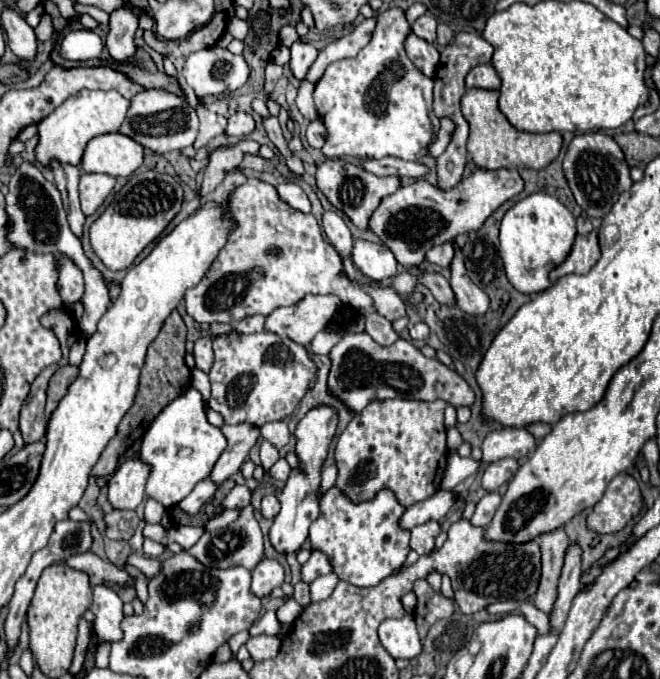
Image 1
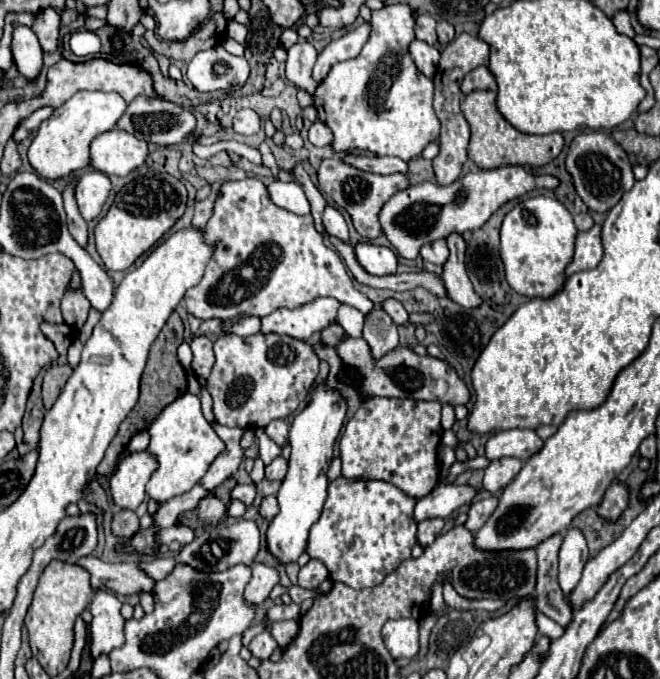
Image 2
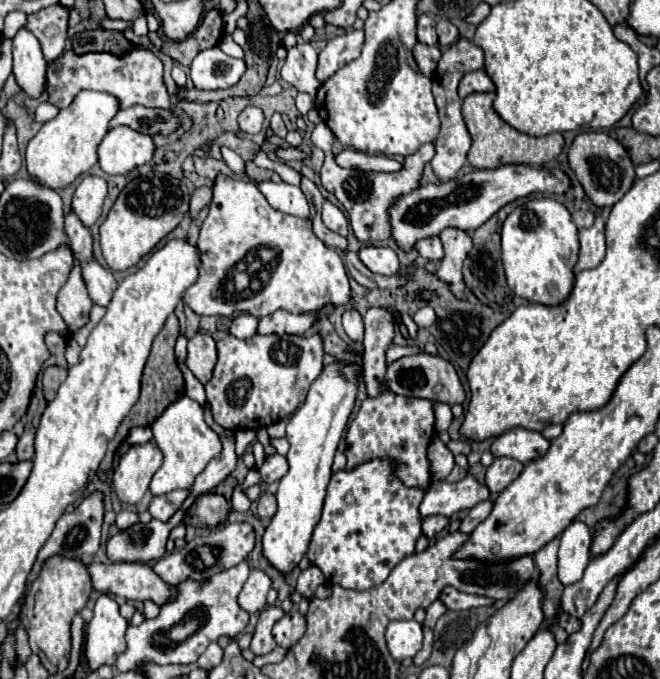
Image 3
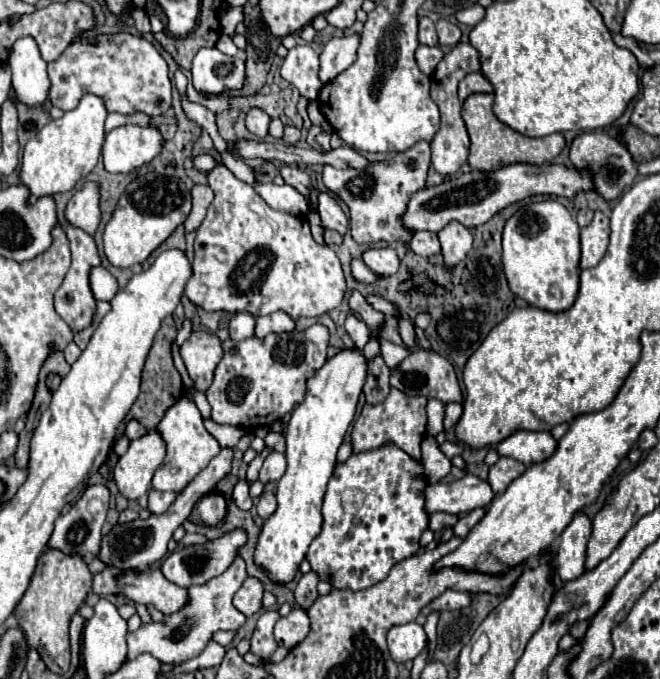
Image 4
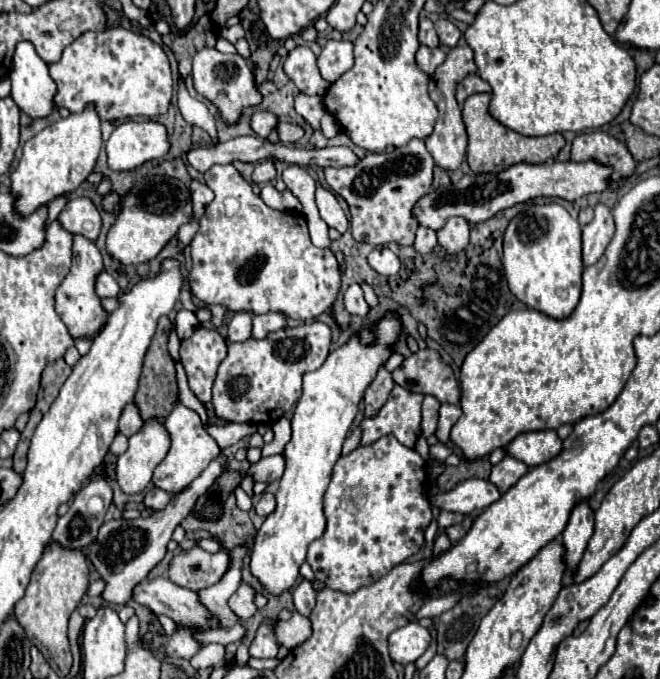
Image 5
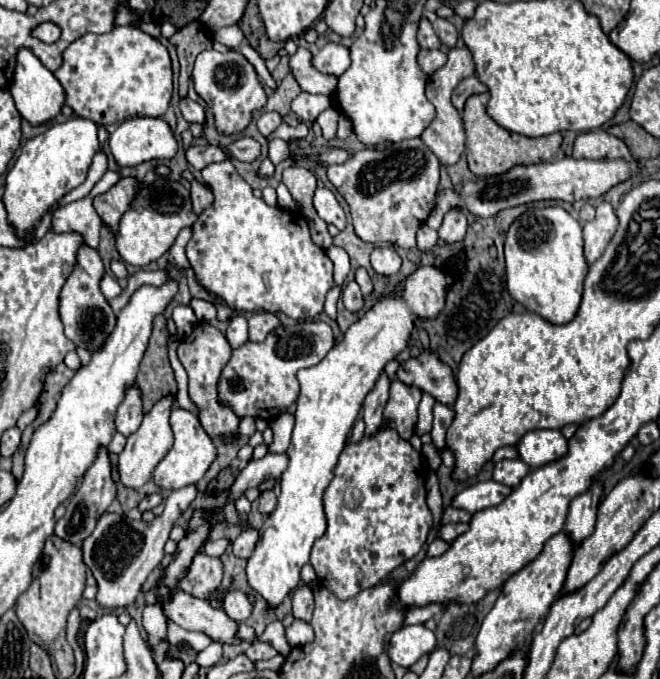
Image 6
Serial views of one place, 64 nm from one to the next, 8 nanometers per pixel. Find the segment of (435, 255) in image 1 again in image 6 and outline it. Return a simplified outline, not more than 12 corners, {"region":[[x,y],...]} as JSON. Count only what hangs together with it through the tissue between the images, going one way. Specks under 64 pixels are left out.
{"region":[[424,224],[420,226],[416,246],[430,250],[438,242],[438,232]]}

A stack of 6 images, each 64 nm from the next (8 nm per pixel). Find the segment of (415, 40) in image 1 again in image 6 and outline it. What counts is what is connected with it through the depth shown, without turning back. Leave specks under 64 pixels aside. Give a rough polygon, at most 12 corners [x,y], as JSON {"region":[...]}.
{"region":[[420,50],[418,64],[434,74],[446,62],[442,50]]}

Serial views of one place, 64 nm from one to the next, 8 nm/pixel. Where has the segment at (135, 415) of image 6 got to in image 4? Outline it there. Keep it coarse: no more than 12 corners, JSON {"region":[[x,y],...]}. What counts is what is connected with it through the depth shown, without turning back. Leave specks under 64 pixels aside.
{"region":[[134,418],[126,422],[126,434],[130,440],[144,436],[148,430]]}

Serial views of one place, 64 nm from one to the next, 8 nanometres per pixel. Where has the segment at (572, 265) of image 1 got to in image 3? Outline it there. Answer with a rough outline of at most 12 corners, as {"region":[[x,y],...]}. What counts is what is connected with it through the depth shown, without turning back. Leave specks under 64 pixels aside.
{"region":[[604,218],[580,230],[574,272],[596,268],[606,254]]}

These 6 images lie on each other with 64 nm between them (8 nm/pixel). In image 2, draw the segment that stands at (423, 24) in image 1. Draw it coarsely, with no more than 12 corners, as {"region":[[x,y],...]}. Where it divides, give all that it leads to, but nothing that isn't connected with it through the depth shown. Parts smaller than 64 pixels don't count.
{"region":[[430,14],[416,18],[416,38],[436,44],[436,20]]}

